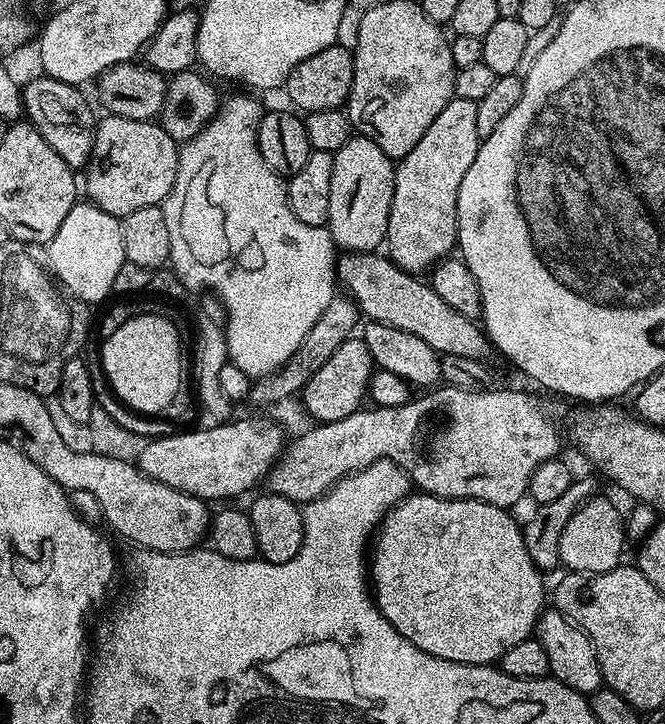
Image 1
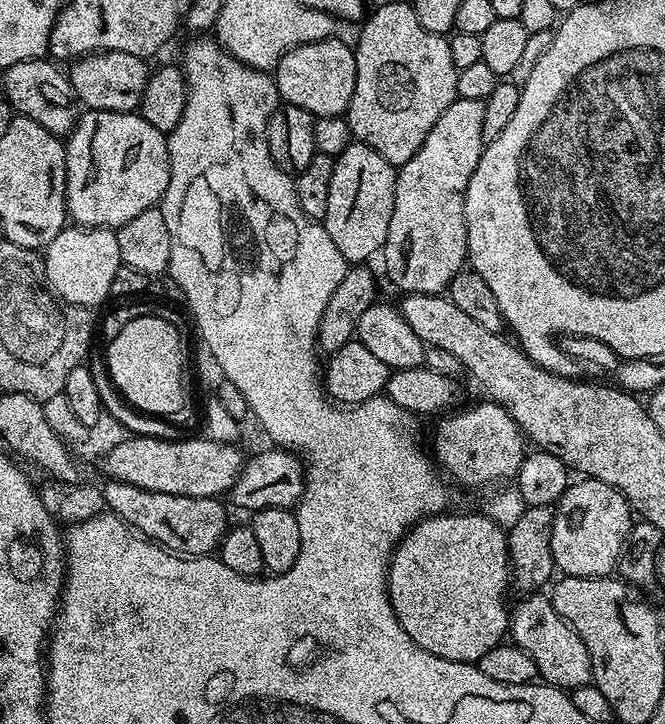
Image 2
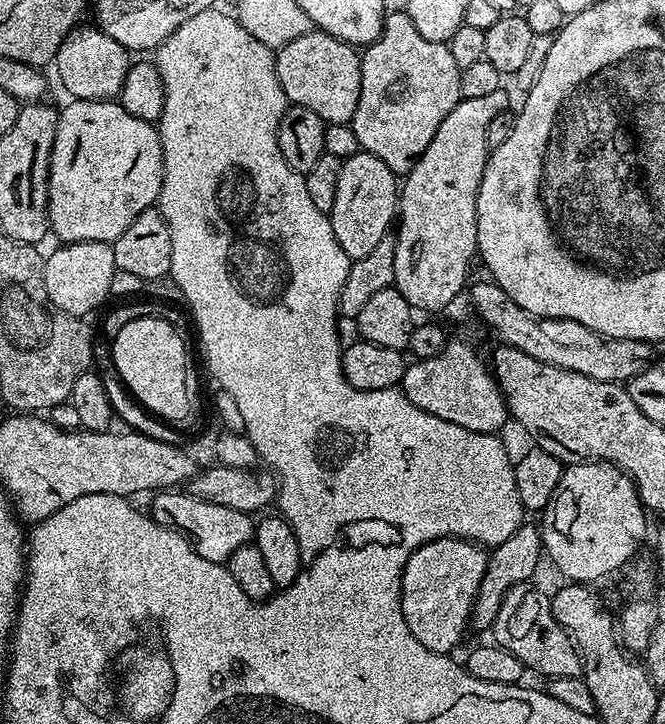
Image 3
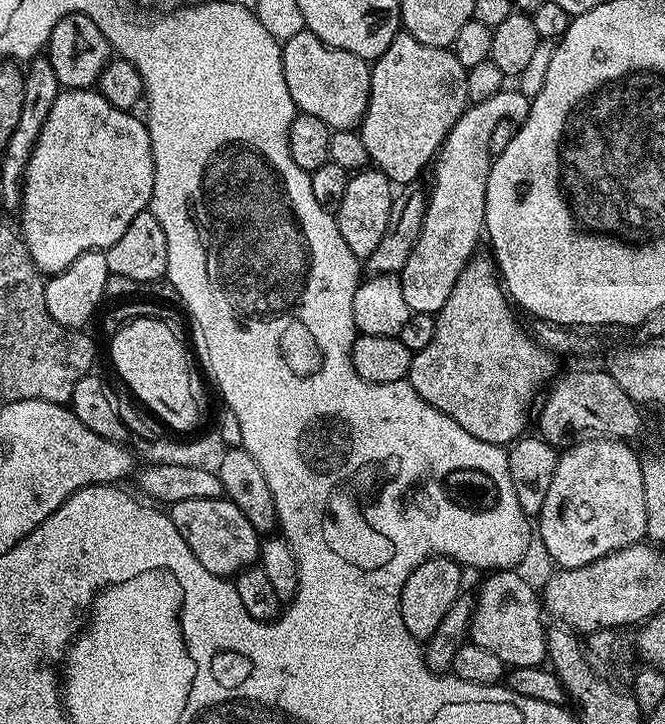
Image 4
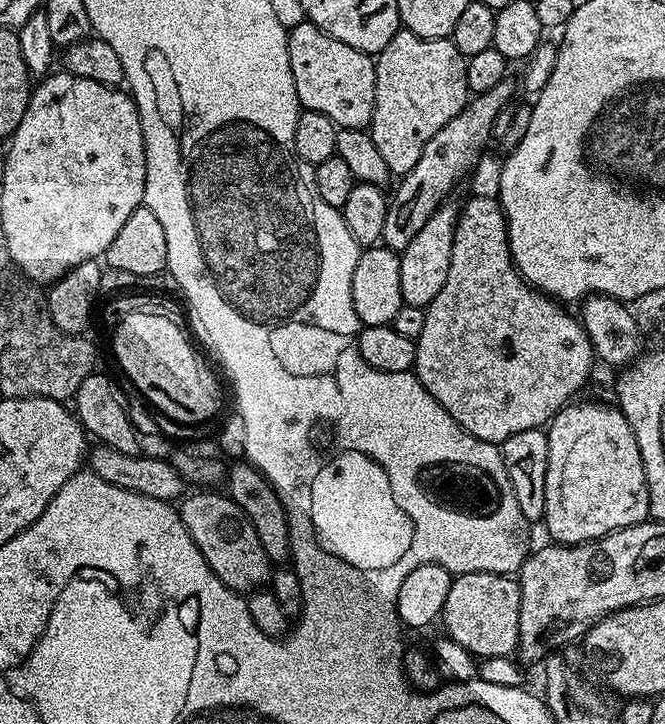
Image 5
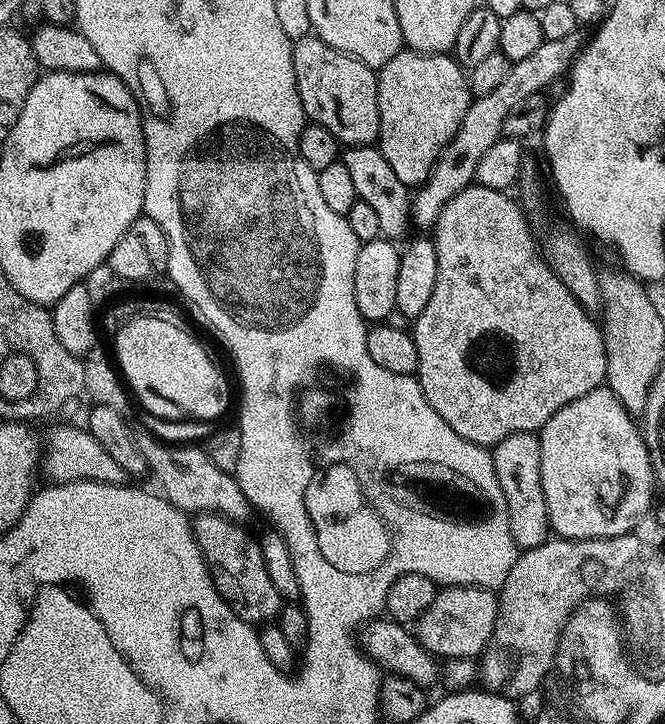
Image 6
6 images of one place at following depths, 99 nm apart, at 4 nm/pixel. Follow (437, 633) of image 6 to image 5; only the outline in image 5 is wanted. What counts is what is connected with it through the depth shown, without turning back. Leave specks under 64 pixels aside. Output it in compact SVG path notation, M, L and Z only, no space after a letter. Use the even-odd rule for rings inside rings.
M461 571L446 594L446 606L442 613L442 625L447 639L453 640L477 658L512 656L517 651L518 610L520 609L520 586L512 576L499 576Z

